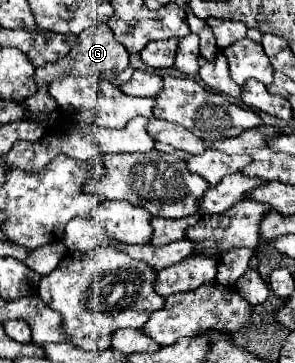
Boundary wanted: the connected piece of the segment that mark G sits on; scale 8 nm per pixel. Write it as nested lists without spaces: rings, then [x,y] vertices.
[[[93,26],[89,30],[83,30],[79,36],[77,36],[77,44],[71,48],[71,52],[53,62],[53,64],[45,64],[41,68],[35,68],[35,84],[37,84],[37,94],[29,96],[25,102],[23,102],[23,110],[31,116],[41,116],[41,114],[49,114],[57,108],[57,104],[53,102],[53,98],[49,98],[49,92],[47,92],[47,86],[51,82],[51,78],[57,78],[61,74],[73,74],[73,76],[99,76],[99,78],[105,78],[105,80],[113,80],[117,74],[121,74],[129,64],[129,54],[125,50],[125,46],[121,46],[121,42],[117,42],[113,38],[113,32],[107,28],[107,26]]]

